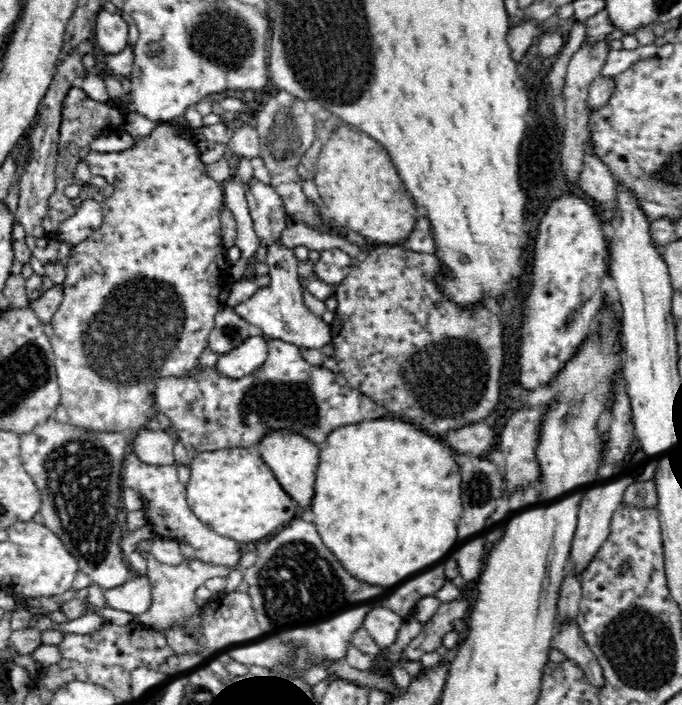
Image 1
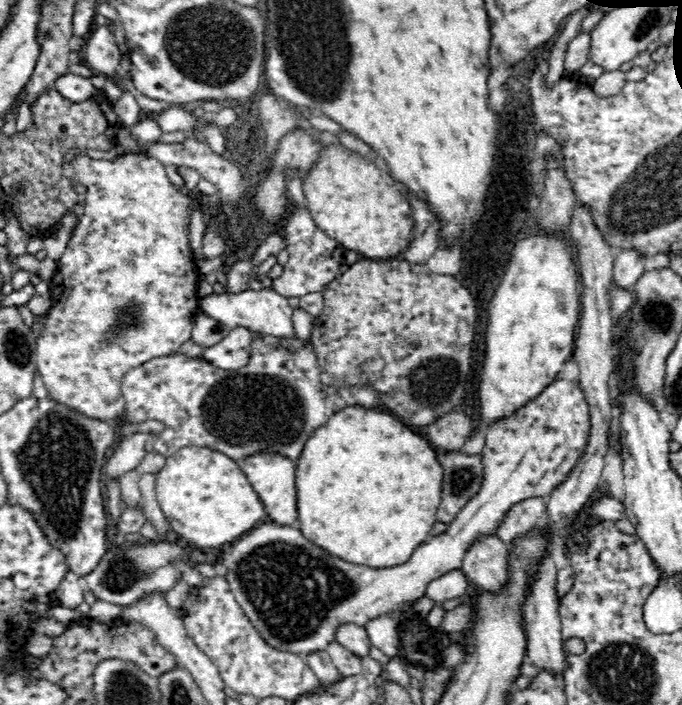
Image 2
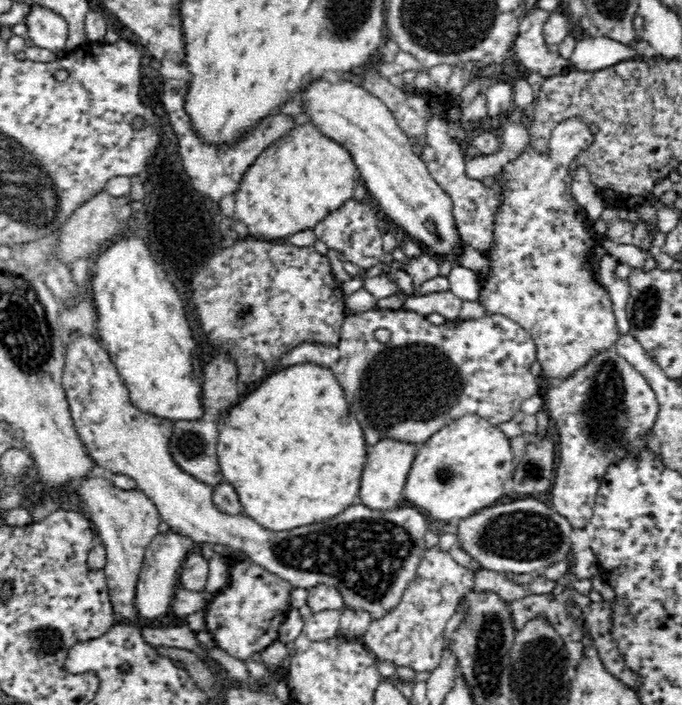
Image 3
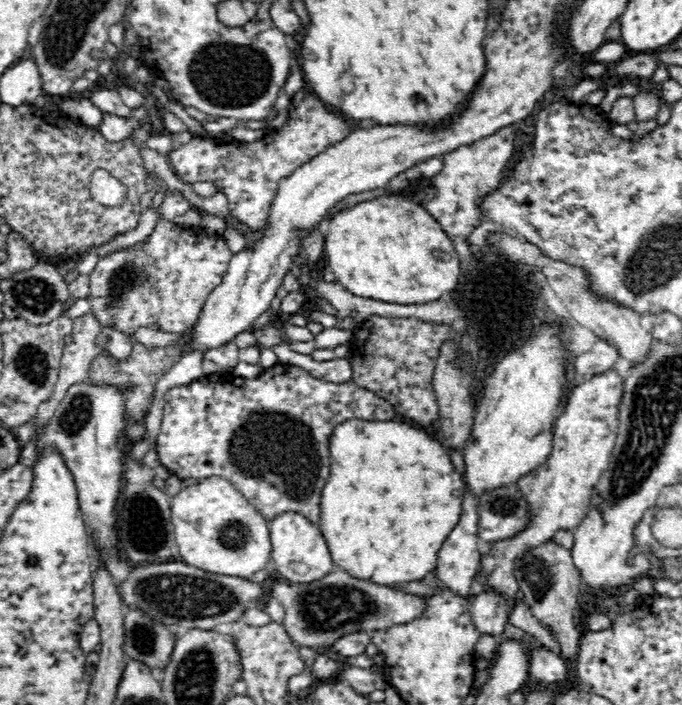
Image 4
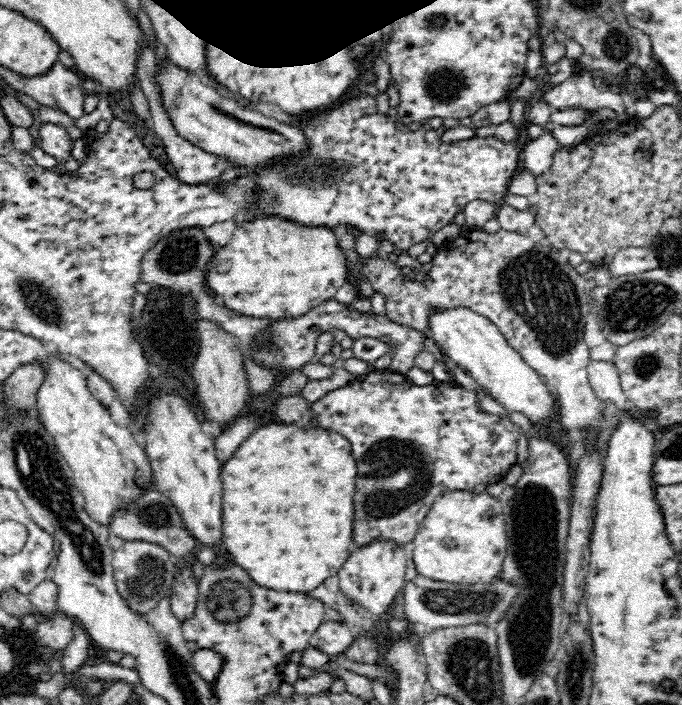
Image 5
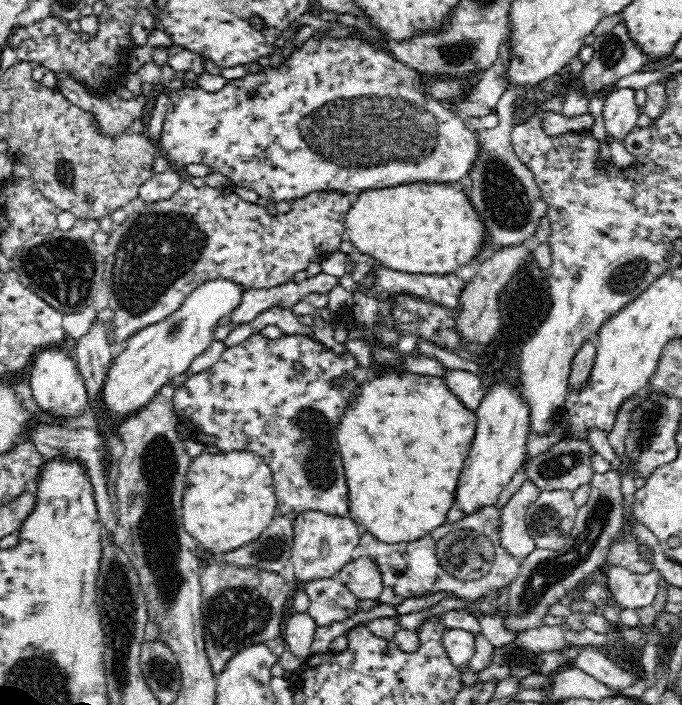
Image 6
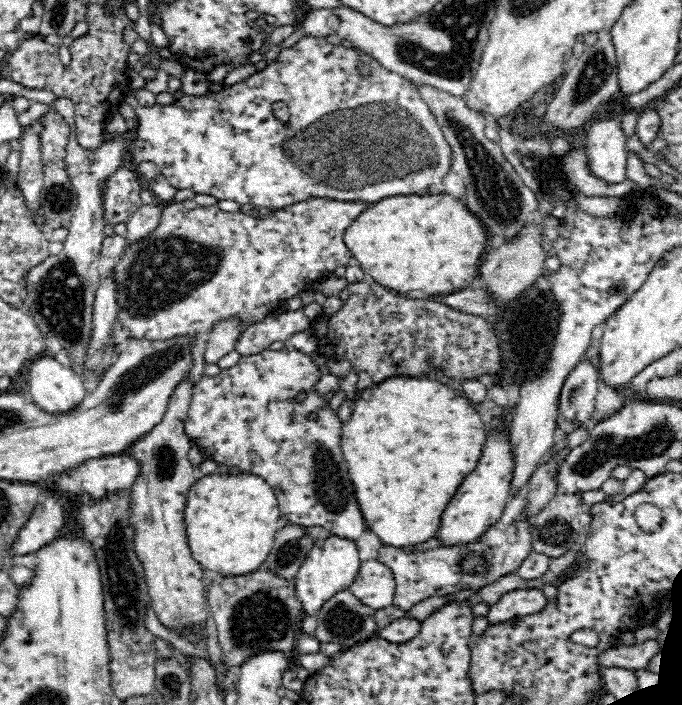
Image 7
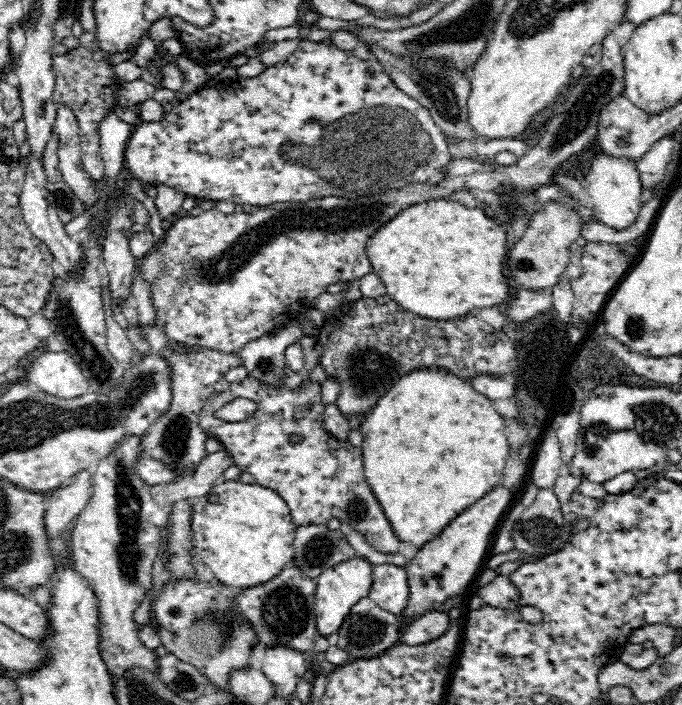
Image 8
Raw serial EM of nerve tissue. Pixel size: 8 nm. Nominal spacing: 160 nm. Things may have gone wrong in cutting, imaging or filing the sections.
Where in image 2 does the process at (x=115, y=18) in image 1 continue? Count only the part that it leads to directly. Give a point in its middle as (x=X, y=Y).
(x=103, y=54)

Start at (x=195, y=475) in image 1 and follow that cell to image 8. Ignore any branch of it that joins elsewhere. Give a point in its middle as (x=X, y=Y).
(x=245, y=533)

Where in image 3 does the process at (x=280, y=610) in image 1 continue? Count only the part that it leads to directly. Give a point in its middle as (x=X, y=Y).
(x=369, y=557)

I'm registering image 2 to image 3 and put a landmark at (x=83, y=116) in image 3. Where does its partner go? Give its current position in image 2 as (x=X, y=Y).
(x=578, y=145)

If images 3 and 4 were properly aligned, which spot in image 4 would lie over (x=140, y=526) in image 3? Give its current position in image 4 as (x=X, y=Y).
(x=539, y=582)

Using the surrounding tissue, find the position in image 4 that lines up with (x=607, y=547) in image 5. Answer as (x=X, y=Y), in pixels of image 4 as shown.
(x=74, y=544)

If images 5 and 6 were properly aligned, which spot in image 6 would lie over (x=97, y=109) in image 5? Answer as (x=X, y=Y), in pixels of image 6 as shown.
(x=587, y=58)

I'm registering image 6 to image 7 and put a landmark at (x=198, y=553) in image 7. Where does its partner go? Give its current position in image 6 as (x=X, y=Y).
(x=194, y=537)

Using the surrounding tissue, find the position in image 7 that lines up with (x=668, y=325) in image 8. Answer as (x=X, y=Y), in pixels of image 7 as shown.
(x=679, y=330)

